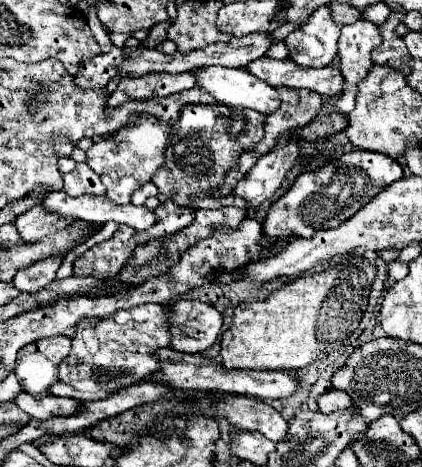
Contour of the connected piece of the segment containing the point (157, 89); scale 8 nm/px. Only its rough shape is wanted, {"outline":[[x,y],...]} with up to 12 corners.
{"outline":[[191,72],[123,78],[107,108],[195,86]]}

